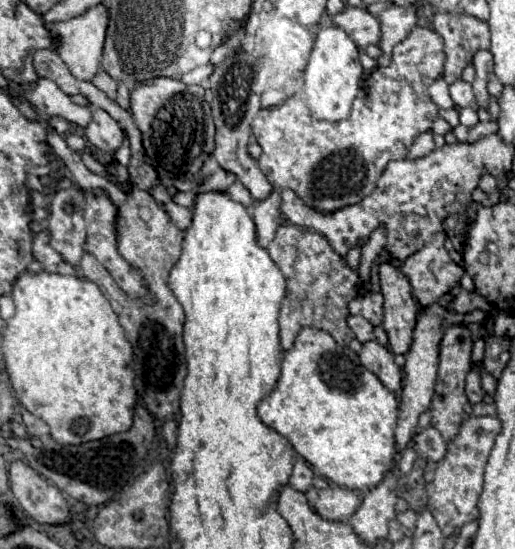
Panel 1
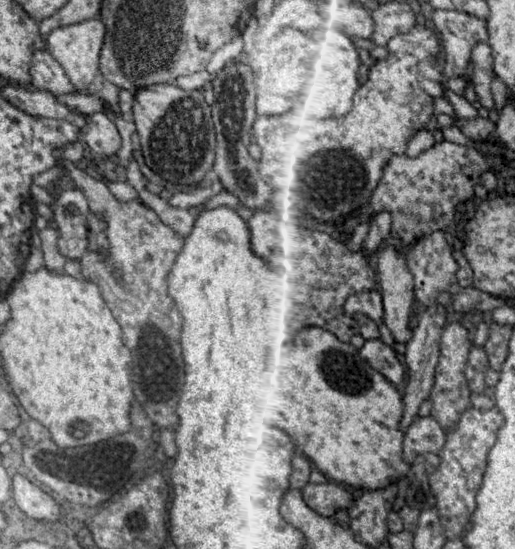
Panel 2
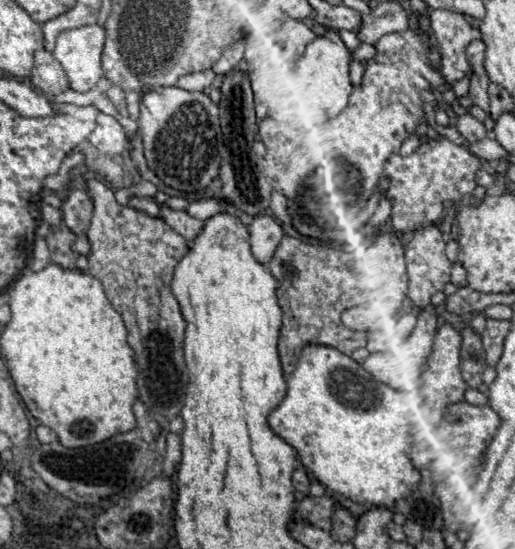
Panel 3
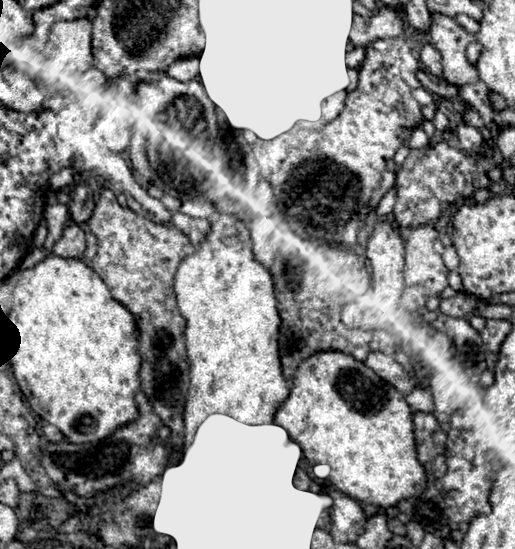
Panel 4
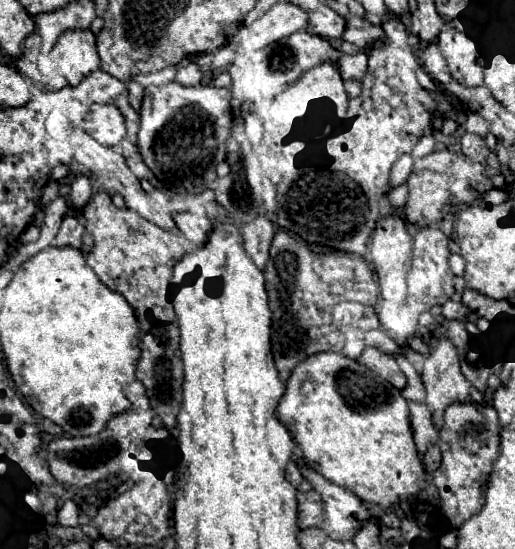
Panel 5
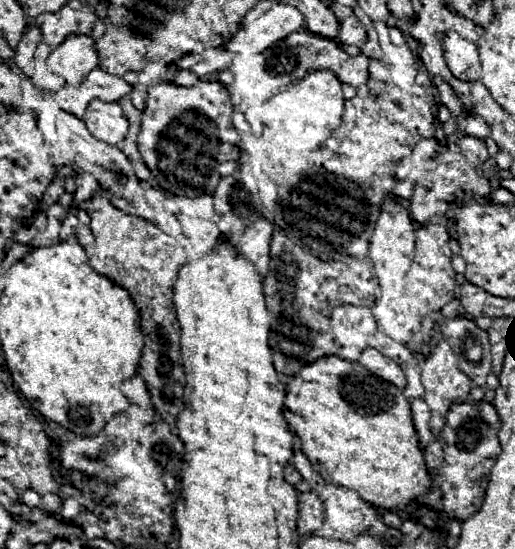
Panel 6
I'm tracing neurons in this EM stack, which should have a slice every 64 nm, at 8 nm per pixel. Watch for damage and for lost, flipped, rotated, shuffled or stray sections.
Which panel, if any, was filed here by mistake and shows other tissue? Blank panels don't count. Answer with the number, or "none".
none

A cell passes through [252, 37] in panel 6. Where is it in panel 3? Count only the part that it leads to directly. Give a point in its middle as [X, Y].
[287, 3]

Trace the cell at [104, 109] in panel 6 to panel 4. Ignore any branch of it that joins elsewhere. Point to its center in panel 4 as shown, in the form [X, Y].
[111, 131]

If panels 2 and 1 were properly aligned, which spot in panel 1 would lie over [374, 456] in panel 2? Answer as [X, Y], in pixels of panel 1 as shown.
[373, 461]

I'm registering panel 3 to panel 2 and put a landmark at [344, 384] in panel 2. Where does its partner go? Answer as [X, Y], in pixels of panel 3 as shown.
[346, 396]

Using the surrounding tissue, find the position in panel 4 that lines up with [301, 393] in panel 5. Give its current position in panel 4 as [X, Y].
[306, 397]

